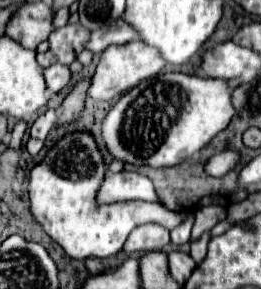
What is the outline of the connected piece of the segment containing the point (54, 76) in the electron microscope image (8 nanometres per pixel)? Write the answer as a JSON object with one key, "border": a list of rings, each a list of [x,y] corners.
{"border":[[[53,64],[49,68],[43,70],[43,76],[45,76],[45,82],[47,82],[47,88],[51,92],[59,92],[63,86],[67,86],[69,82],[69,68],[67,66],[61,66],[61,64]]]}

